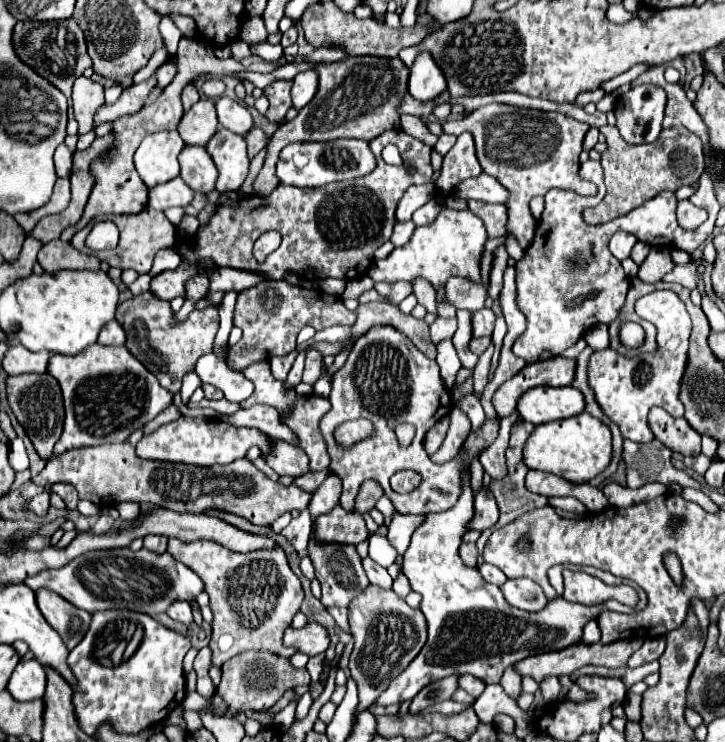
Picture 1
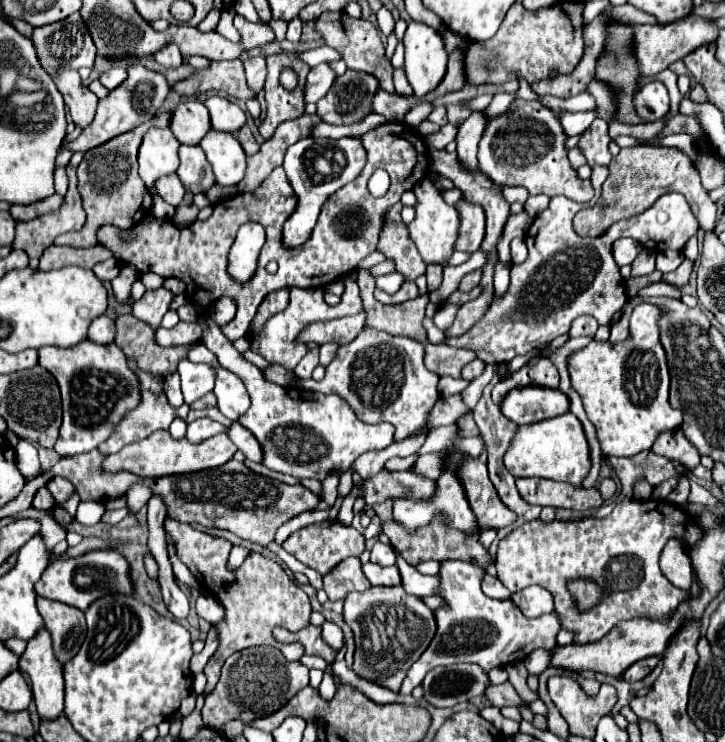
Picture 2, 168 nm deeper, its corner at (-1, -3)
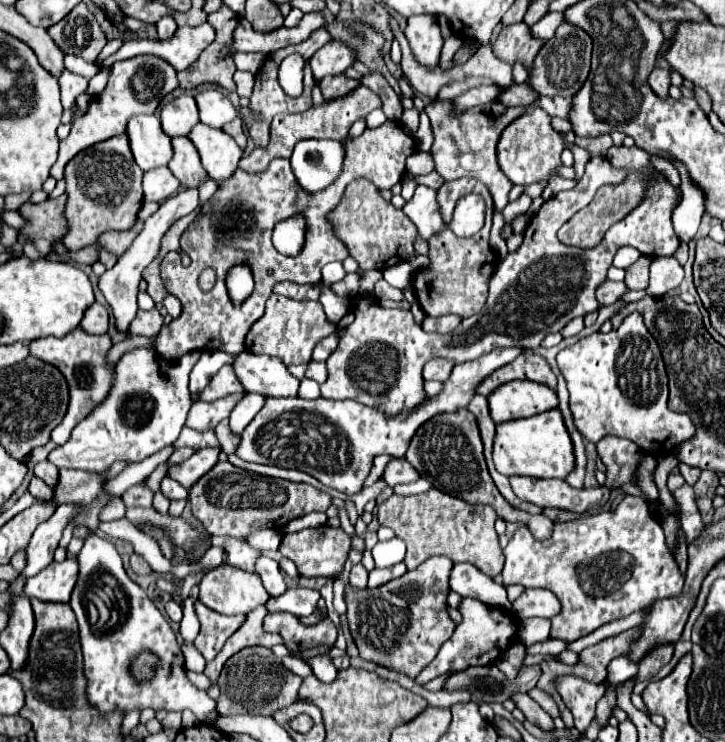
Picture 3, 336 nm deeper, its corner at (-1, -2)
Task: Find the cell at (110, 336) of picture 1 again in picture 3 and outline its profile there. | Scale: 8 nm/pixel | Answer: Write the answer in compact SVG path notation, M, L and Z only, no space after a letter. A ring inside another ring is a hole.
M93 303L91 309L85 311L85 317L81 321L81 329L89 335L103 335L109 329L109 315L107 309L99 303Z

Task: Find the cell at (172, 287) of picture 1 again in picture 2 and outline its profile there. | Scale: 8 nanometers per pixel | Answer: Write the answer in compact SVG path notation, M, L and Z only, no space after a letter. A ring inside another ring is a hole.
M157 288L157 290L149 290L143 294L141 300L137 300L133 304L133 316L145 324L149 324L153 330L159 328L161 318L165 316L169 302L173 300L173 294L169 294L169 290Z

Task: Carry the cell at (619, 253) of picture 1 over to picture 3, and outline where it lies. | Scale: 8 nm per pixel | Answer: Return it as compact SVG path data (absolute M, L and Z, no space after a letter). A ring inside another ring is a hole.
M621 247L621 249L615 253L613 265L615 265L615 267L621 267L621 269L627 269L627 267L633 265L639 257L641 257L641 253L637 253L637 249L633 249L633 247Z

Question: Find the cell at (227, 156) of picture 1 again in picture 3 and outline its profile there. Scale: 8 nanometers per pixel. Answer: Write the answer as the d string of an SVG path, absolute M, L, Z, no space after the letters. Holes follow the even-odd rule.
M199 123L193 133L189 133L189 139L197 147L201 163L211 179L221 183L237 171L237 163L243 151L223 129L213 129Z

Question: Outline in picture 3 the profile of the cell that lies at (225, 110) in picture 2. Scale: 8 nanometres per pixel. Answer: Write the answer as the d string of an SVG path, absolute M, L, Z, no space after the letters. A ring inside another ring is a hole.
M217 89L197 93L195 101L197 101L197 107L199 107L201 123L205 123L209 127L221 129L225 123L239 117L239 111L233 107L229 97L223 95L221 91L217 91Z

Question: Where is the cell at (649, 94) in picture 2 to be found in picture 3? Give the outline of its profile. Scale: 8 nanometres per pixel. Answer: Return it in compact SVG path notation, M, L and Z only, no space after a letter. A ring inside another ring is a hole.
M655 67L653 73L649 75L649 85L651 85L653 93L659 99L669 99L669 87L671 87L671 83L669 83L669 71Z

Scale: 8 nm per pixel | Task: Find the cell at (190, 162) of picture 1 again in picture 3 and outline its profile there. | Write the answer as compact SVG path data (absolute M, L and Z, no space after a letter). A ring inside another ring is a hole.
M187 137L173 139L173 151L175 151L175 155L169 163L171 173L179 179L181 187L199 189L209 179L209 175L205 173L199 153L197 153L195 145L191 143L191 139L187 139Z

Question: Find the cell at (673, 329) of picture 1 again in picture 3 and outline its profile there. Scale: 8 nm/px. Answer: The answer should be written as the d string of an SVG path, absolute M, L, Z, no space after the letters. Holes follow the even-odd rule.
M635 311L629 317L625 317L619 329L613 329L609 333L601 333L601 331L593 333L589 337L579 339L575 345L561 349L557 353L557 365L567 381L569 407L573 411L575 425L587 441L597 443L603 437L613 435L613 437L625 437L641 445L641 449L649 449L649 453L651 451L673 453L673 449L681 441L693 437L695 433L693 421L685 413L675 413L667 407L669 391L667 391L667 373L665 373L663 357L657 341L653 339L653 335L647 331L643 323L641 313Z

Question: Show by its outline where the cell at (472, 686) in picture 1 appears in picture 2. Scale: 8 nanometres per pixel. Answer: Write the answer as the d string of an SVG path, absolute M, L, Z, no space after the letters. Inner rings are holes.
M505 682L505 684L499 684L499 686L489 686L485 696L491 700L493 706L497 708L503 708L503 706L527 706L519 694L515 692L515 688L511 686L511 682Z

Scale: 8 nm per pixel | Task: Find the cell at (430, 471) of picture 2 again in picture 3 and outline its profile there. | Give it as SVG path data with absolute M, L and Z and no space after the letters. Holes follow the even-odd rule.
M393 459L385 473L383 473L383 479L387 481L389 487L395 487L399 483L413 483L417 481L421 475L417 469L413 469L413 465L407 461L407 459Z

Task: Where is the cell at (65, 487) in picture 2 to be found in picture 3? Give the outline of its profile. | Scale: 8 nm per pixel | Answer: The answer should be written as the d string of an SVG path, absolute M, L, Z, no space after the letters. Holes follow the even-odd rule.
M41 461L35 465L35 475L41 477L53 489L53 485L57 485L57 479L59 479L59 469L49 461Z

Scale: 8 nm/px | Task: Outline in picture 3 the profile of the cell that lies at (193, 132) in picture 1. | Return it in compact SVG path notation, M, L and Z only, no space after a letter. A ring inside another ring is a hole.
M181 95L161 109L161 125L169 137L189 135L199 123L199 109L191 95Z

